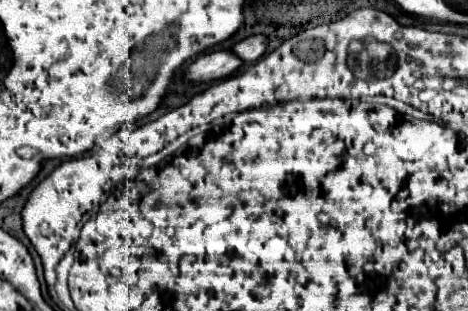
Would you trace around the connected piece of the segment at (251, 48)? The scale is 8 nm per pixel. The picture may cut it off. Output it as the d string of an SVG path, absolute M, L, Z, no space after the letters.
M252 35L252 37L246 37L244 41L240 41L238 45L234 45L234 51L238 53L238 57L244 57L246 63L254 63L264 55L268 41L270 39L266 35Z

